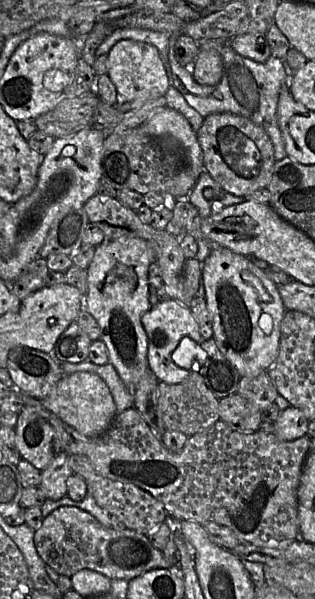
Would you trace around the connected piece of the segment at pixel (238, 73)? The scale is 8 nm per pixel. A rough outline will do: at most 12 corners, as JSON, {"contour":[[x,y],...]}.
{"contour":[[169,37],[170,86],[204,118],[229,112],[261,126],[287,157],[277,117],[282,60],[220,49],[223,75],[200,85]]}

